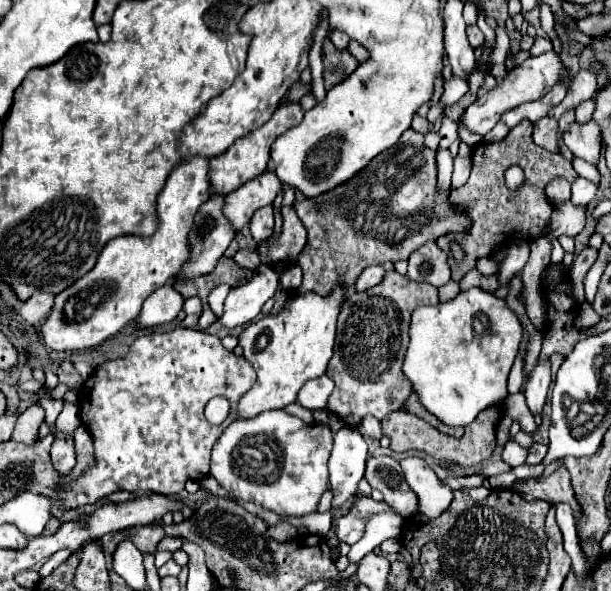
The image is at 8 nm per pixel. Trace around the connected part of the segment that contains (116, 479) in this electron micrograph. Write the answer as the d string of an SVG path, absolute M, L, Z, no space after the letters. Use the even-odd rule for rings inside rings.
M177 326L171 332L137 338L125 358L101 364L81 386L79 416L93 438L97 464L85 470L77 482L63 484L63 494L57 498L65 508L75 508L105 498L115 490L179 494L187 480L201 480L209 474L211 448L219 440L221 432L237 418L239 398L255 384L255 380L255 370L245 358L237 358L233 352L223 348L217 336L203 330ZM213 396L227 396L231 402L229 418L219 426L209 424L203 414L205 404Z

